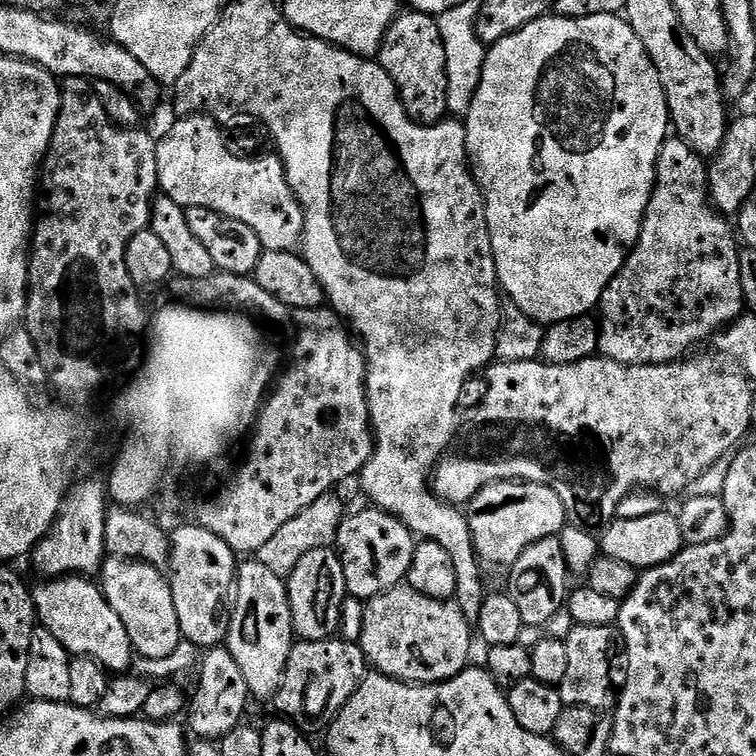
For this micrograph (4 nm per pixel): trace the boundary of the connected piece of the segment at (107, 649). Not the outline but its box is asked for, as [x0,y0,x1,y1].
[32,576,134,674]

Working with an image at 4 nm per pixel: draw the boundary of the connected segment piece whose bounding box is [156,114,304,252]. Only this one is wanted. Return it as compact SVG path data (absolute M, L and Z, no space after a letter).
M193 114L177 119L176 125L163 137L159 137L156 153L158 154L159 191L165 196L174 198L178 206L185 210L205 208L218 214L226 214L226 218L238 218L258 234L266 252L286 252L295 249L301 243L304 234L304 210L296 201L288 185L288 175L279 155L261 155L259 158L237 156L231 147L224 145L224 136L220 128L208 114Z

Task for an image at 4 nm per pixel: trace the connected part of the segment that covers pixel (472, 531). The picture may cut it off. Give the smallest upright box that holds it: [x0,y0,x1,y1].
[466,480,570,566]

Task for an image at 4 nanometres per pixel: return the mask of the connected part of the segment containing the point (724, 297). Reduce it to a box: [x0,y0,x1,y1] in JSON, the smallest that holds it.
[598,138,745,366]

